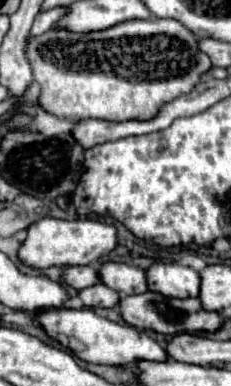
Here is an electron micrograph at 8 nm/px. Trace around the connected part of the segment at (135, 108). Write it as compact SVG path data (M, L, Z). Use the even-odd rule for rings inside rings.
M150 18L150 20L126 20L122 24L114 24L106 30L96 30L96 32L86 32L86 34L78 34L78 32L70 32L66 28L50 28L48 32L40 34L40 36L30 36L28 42L26 42L26 58L32 66L32 72L34 72L34 82L40 84L40 96L38 96L38 106L48 112L48 114L54 114L56 118L64 118L64 120L72 120L72 122L78 122L82 118L96 118L96 120L108 120L108 122L126 122L126 120L152 120L160 108L168 102L172 102L174 98L182 96L182 94L188 94L190 90L196 88L196 84L200 82L200 78L212 68L212 62L210 58L198 48L198 42L196 42L196 36L184 26L180 24L178 20L172 20L172 18Z

